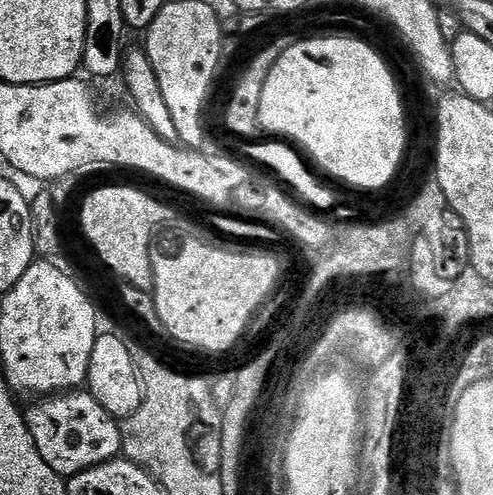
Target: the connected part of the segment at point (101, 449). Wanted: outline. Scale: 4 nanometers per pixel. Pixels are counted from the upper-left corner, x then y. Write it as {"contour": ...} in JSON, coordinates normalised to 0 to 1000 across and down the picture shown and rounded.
{"contour":[[[176,786],[142,788],[138,794],[101,796],[89,800],[75,818],[67,818],[49,832],[51,851],[59,859],[63,883],[87,919],[87,935],[103,943],[128,968],[150,964],[156,956],[176,952],[195,939],[219,931],[235,931],[247,921],[247,875],[239,848],[215,830],[205,814],[193,806]]]}

